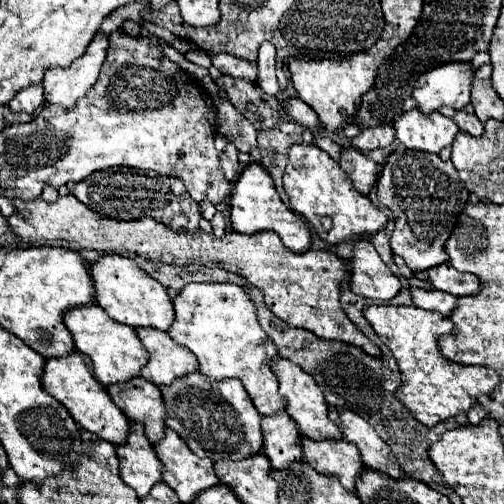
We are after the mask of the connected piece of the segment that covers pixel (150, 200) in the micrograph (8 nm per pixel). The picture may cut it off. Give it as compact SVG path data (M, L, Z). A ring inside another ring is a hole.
M114 168L114 170L98 170L90 174L86 180L70 186L70 194L76 196L90 210L114 218L114 220L138 220L144 216L152 216L174 232L198 232L198 222L202 218L198 202L190 198L182 180L172 176L162 176L154 170L134 170L134 168Z

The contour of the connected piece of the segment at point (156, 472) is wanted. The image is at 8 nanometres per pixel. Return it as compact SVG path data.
M130 422L130 436L124 446L116 448L120 460L122 480L136 490L138 498L144 498L150 488L162 482L162 462L158 460L154 446L146 440L144 428L138 422Z

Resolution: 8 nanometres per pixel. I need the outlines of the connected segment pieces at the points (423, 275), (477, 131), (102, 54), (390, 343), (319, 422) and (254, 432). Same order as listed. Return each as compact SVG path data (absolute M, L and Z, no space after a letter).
M444 262L426 272L418 272L416 278L426 280L436 290L444 290L454 296L470 296L474 292L480 292L480 280L474 274L458 272L450 262Z
M460 110L460 112L454 112L452 120L454 120L454 122L458 124L458 128L460 128L462 132L466 132L466 134L480 136L480 134L484 132L484 126L482 126L482 122L476 118L476 114L468 114L468 112Z
M96 34L86 52L72 62L70 68L50 68L44 74L44 100L46 104L60 104L74 108L76 100L84 96L98 80L98 72L106 60L108 36Z
M368 306L364 310L364 316L372 324L380 340L386 342L386 346L392 350L392 356L400 366L400 402L412 412L416 420L426 426L436 426L462 412L466 414L476 404L478 396L492 394L502 382L502 378L490 368L456 364L440 354L438 340L456 332L454 322L440 312L430 312L416 306Z
M278 358L274 362L270 362L274 374L278 376L280 382L280 394L286 398L286 412L294 418L294 422L298 424L298 430L302 436L310 438L310 440L326 440L326 438L342 438L342 432L338 430L338 426L328 418L328 404L324 400L322 390L318 388L318 384L314 382L314 378L310 374L306 374L300 366L294 366L290 360L286 358Z
M200 372L184 376L174 380L170 386L160 386L164 402L166 402L166 426L172 428L188 446L198 454L200 458L208 456L210 460L244 460L252 454L258 454L262 450L262 428L260 420L262 416L254 408L250 396L246 394L246 388L242 380L228 378L228 380L212 380Z

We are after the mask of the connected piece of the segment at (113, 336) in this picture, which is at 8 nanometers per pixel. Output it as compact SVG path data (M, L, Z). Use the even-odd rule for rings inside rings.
M98 304L72 308L66 314L64 322L74 336L76 350L90 356L94 374L104 386L122 384L124 380L132 380L134 376L140 376L140 370L144 368L144 364L148 364L148 352L146 352L146 348L142 348L142 342L138 340L136 330L112 320L104 312L104 308L100 308Z

